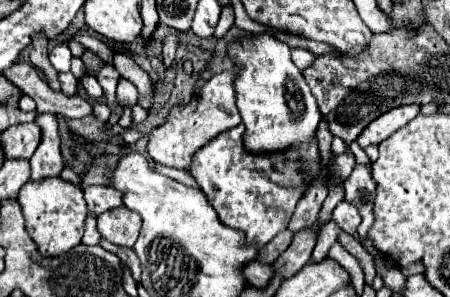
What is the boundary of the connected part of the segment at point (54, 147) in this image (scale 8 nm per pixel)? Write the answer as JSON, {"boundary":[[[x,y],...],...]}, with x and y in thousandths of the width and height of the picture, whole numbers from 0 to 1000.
{"boundary":[[[91,380],[78,414],[93,438],[93,478],[67,532],[71,593],[67,606],[98,606],[116,593],[133,593],[142,552],[133,532],[133,455],[129,407],[120,384]]]}

